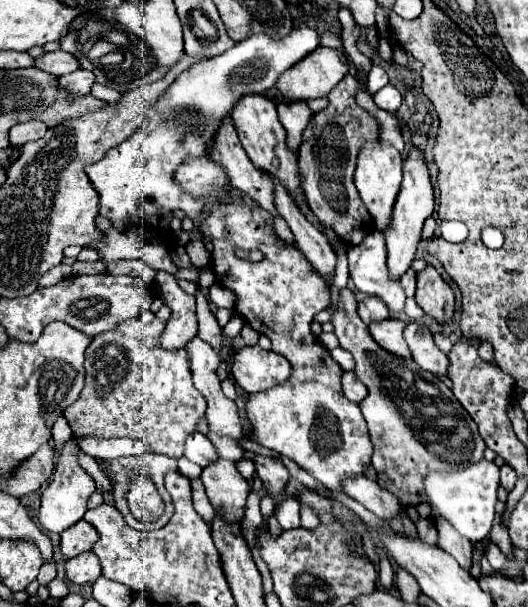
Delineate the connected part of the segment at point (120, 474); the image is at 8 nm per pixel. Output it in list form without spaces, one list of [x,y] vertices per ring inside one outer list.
[[[137,458],[107,460],[107,468],[109,468],[109,472],[111,472],[111,476],[113,476],[113,482],[115,482],[115,490],[113,490],[115,506],[121,510],[121,514],[125,516],[125,522],[127,522],[131,528],[135,528],[135,530],[157,530],[157,528],[165,526],[165,524],[169,522],[171,514],[173,514],[171,500],[169,500],[167,492],[161,492],[161,496],[163,496],[163,500],[165,500],[165,506],[167,506],[165,512],[163,512],[163,516],[161,516],[159,520],[151,522],[151,524],[139,522],[139,520],[133,516],[133,512],[129,510],[127,498],[125,498],[125,494],[127,494],[127,490],[129,490],[129,486],[131,486],[131,476],[133,476],[133,472],[135,472],[135,466],[137,466]]]

